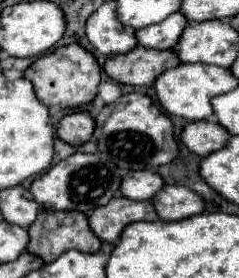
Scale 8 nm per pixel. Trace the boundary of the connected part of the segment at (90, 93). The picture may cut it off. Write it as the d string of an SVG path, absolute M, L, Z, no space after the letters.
M68 45L68 47L58 47L52 53L38 57L26 69L24 77L32 81L34 91L42 103L46 103L48 107L58 105L66 109L66 107L80 107L82 103L94 101L98 93L102 69L90 51L86 51L80 45Z

